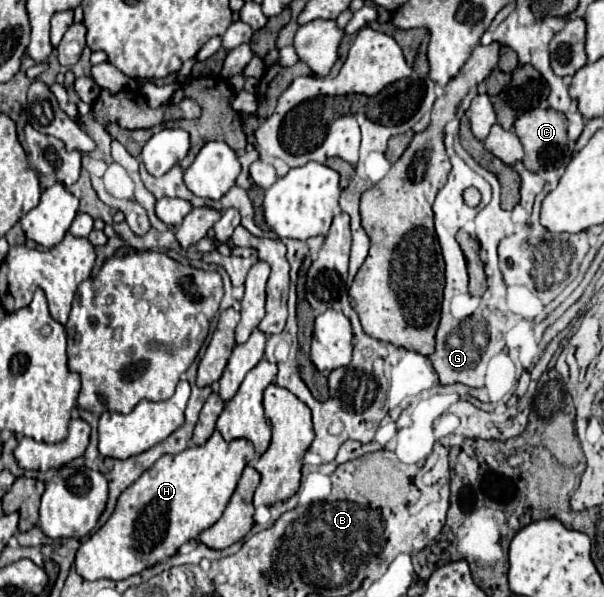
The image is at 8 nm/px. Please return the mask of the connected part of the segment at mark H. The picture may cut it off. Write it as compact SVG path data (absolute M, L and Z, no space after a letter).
M219 431L205 445L189 447L177 455L163 455L119 495L109 521L79 547L75 557L77 573L87 581L121 581L169 559L183 543L197 539L201 531L219 521L243 469L253 459L255 449L247 439L227 443Z

